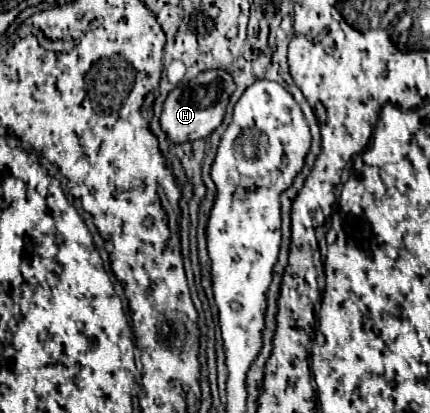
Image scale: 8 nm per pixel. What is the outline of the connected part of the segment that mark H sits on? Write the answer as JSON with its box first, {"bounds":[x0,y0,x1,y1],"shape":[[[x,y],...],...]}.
{"bounds":[160,69,236,143],"shape":[[[224,69],[204,71],[198,77],[194,77],[192,81],[178,85],[168,95],[162,117],[160,117],[162,129],[168,133],[168,139],[172,139],[176,143],[184,143],[184,141],[196,141],[196,139],[208,137],[222,123],[226,105],[234,91],[236,91],[236,81]]]}

